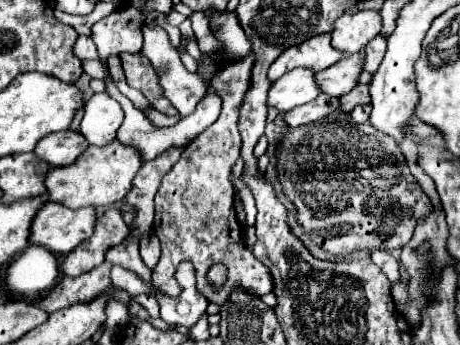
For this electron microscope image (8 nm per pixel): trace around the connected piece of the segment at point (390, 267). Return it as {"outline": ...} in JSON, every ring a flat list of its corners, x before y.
{"outline":[[373,251,371,253,371,259,389,277,391,283,397,283,399,281,399,263,387,251]]}

